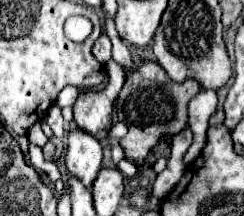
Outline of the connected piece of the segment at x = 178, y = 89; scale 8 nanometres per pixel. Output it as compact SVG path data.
M144 62L136 72L130 72L116 102L118 120L128 126L128 134L120 140L126 158L142 164L152 146L156 146L162 136L174 136L184 130L188 122L188 102L198 90L200 86L196 80L184 80L182 84L168 80L166 72L154 62Z

